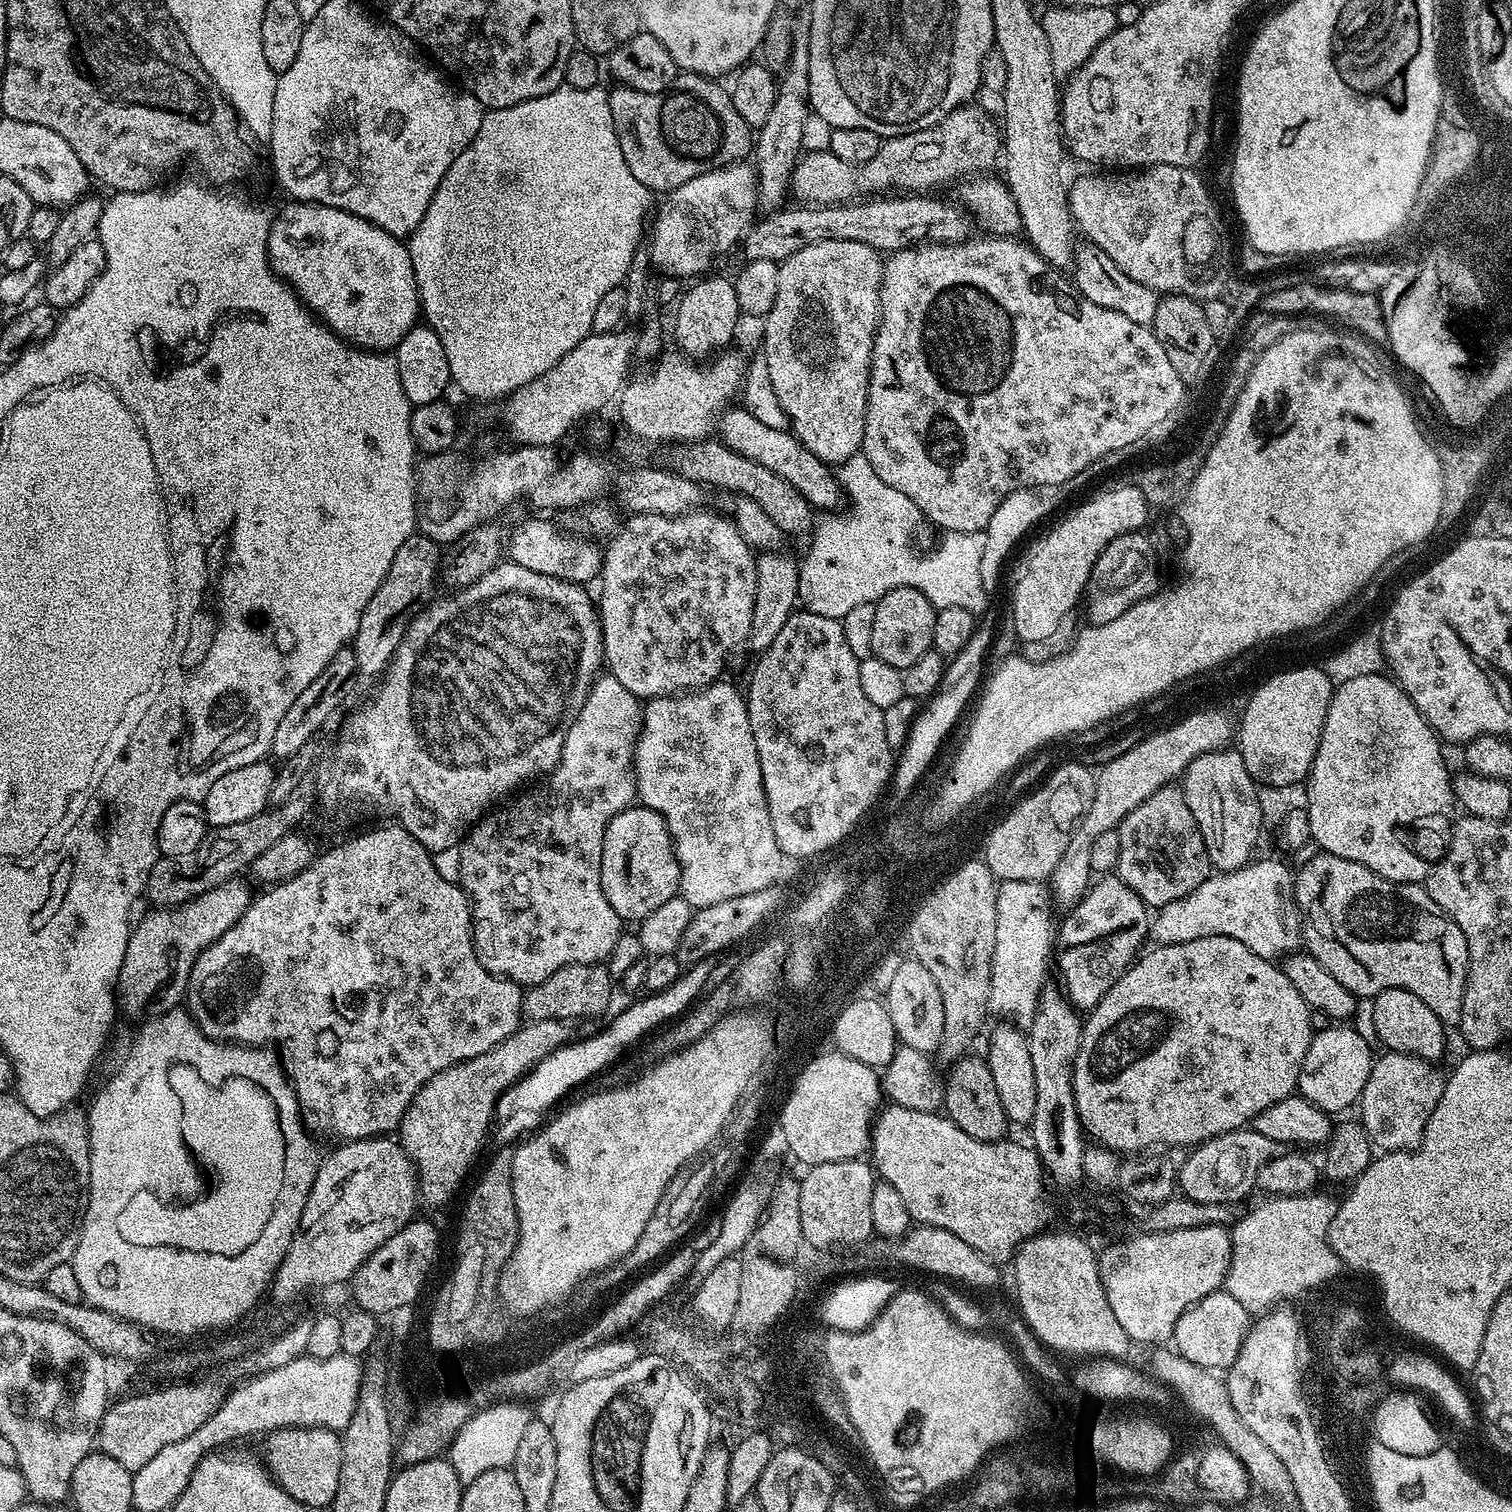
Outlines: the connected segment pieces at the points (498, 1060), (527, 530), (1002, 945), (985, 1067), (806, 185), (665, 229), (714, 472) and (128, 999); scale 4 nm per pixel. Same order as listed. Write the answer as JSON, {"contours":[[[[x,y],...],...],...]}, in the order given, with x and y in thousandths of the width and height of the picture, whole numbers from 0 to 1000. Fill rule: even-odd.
{"contours":[[[[350,674],[346,679],[342,680],[340,684],[337,684],[337,687],[321,694],[321,697],[316,697],[316,700],[311,700],[298,705],[287,710],[287,713],[284,713],[279,718],[275,726],[271,729],[269,737],[265,740],[263,756],[275,771],[276,791],[280,796],[281,794],[284,798],[288,799],[290,796],[295,796],[304,787],[307,777],[312,774],[312,769],[314,769],[315,764],[320,757],[320,751],[323,749],[323,743],[328,738],[328,729],[330,729],[331,725],[343,713],[351,709],[357,701],[376,690],[380,685],[378,680],[379,678],[374,675]]],[[[349,344],[343,347],[335,355],[335,368],[338,372],[348,374],[348,377],[376,384],[378,386],[384,388],[388,387],[388,384],[394,384],[396,382],[399,371],[397,360],[394,360],[392,357],[380,357],[362,344]]],[[[665,582],[659,587],[659,589],[659,620],[657,620],[657,631],[656,632],[656,638],[655,639],[655,663],[653,663],[654,670],[661,671],[661,673],[666,673],[669,677],[671,677],[675,681],[679,681],[684,676],[684,671],[685,666],[688,662],[688,657],[690,655],[690,651],[694,647],[693,638],[694,640],[694,632],[693,631],[697,628],[697,608],[696,611],[696,603],[697,604],[697,599],[694,595],[694,590],[690,584],[684,583],[671,583]]],[[[638,697],[629,704],[630,706],[624,714],[624,731],[624,735],[627,740],[631,741],[642,753],[647,753],[649,755],[657,755],[665,753],[667,751],[668,741],[665,734],[663,734],[663,726],[660,726],[660,720],[657,719],[657,712],[655,710],[655,705],[650,698],[643,698]]],[[[638,70],[632,71],[622,82],[615,83],[612,86],[604,86],[602,89],[587,91],[583,95],[581,102],[575,104],[575,107],[560,108],[557,107],[551,101],[532,101],[524,114],[522,122],[523,129],[527,130],[532,136],[544,136],[546,135],[558,135],[565,133],[567,131],[574,131],[577,128],[587,128],[591,126],[600,126],[603,128],[611,128],[619,126],[621,122],[634,120],[646,115],[653,115],[659,110],[663,103],[663,87],[659,82],[648,71]]],[[[487,107],[481,108],[479,111],[473,111],[467,115],[462,115],[462,118],[456,118],[456,120],[451,120],[446,126],[438,130],[439,136],[434,143],[434,147],[431,147],[431,162],[427,164],[432,178],[437,177],[439,183],[453,184],[452,183],[462,183],[468,181],[468,177],[473,173],[474,169],[481,167],[484,163],[490,161],[494,154],[497,142],[501,139],[500,134],[500,112],[497,108]]],[[[474,290],[457,292],[453,294],[449,294],[445,299],[444,309],[452,316],[466,321],[471,320],[479,324],[481,324],[487,328],[493,328],[501,331],[504,337],[511,343],[516,352],[519,354],[530,354],[535,354],[539,347],[540,341],[536,333],[530,328],[522,319],[508,311],[481,296]]],[[[154,581],[122,598],[98,602],[101,603],[87,612],[78,651],[78,667],[81,672],[95,676],[113,669],[122,661],[124,645],[131,631],[144,623],[167,599],[168,590],[160,583]]]]}

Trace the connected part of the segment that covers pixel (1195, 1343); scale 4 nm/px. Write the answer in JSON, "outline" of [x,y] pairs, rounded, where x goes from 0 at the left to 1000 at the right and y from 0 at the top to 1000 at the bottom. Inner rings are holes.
{"outline":[[[809,853],[801,854],[785,865],[782,872],[779,872],[775,880],[774,888],[776,894],[784,898],[784,901],[790,901],[800,906],[812,906],[819,898],[826,878],[827,868],[821,864],[821,861],[816,859],[816,856]]]}

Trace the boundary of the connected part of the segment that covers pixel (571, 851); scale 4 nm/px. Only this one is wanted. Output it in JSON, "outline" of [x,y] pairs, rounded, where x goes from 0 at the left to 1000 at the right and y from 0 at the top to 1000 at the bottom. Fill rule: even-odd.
{"outline":[[[397,446],[392,452],[392,458],[388,462],[385,470],[380,475],[380,478],[373,486],[373,493],[370,499],[370,505],[362,511],[360,517],[358,521],[349,524],[347,526],[342,526],[339,532],[334,531],[334,534],[329,534],[317,540],[312,548],[310,552],[304,556],[304,579],[303,584],[310,591],[312,596],[312,625],[315,629],[316,636],[321,642],[324,642],[325,646],[333,646],[335,648],[339,648],[345,652],[351,652],[361,649],[366,642],[372,642],[372,639],[378,638],[396,638],[401,636],[406,628],[406,624],[409,623],[411,617],[411,609],[409,604],[406,604],[406,599],[401,597],[401,591],[398,589],[397,583],[397,571],[398,570],[398,554],[403,541],[406,541],[411,536],[419,534],[421,526],[421,515],[418,507],[418,502],[421,498],[421,489],[423,487],[423,479],[425,478],[425,464],[423,460],[417,459],[409,448],[404,446]]]}

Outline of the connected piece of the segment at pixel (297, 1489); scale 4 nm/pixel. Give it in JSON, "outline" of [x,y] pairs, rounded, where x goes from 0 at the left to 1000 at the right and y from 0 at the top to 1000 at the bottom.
{"outline":[[[216,944],[181,945],[174,950],[173,968],[178,976],[192,991],[200,993],[202,998],[216,998],[224,985],[224,975],[226,975],[226,952]]]}

